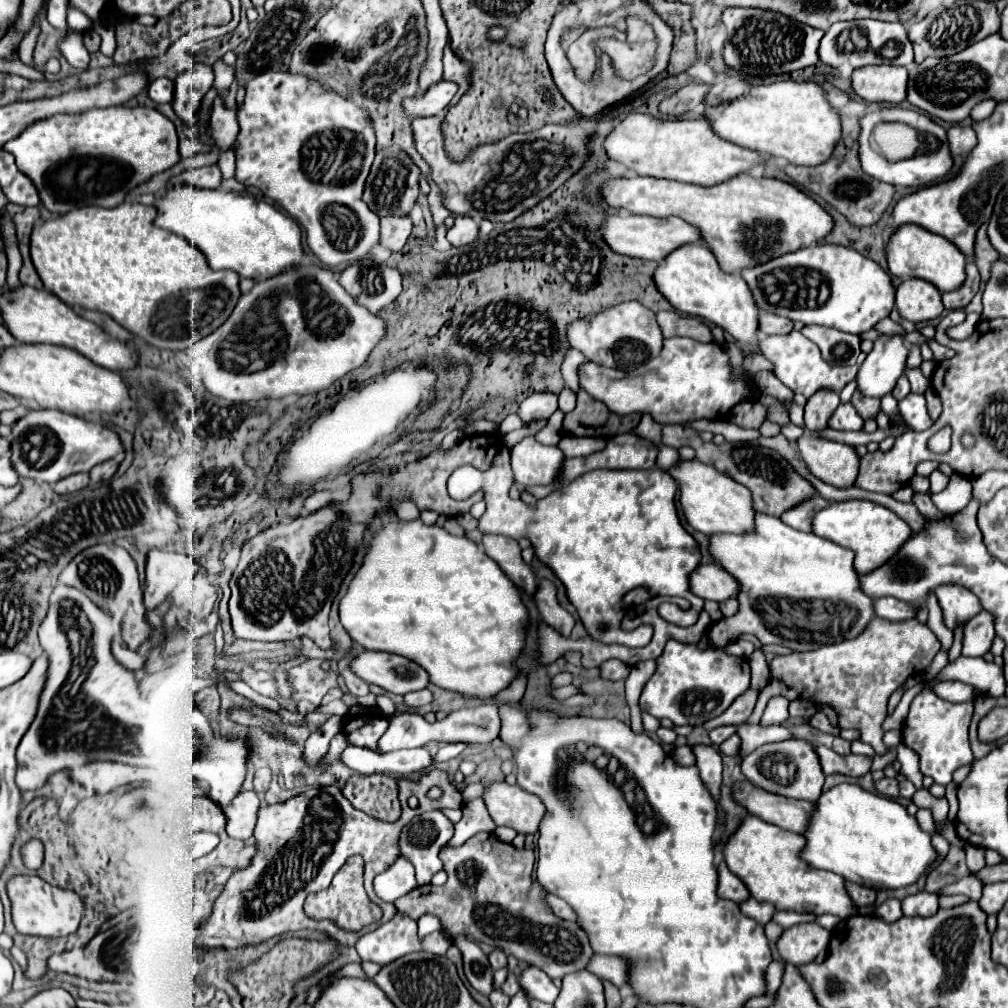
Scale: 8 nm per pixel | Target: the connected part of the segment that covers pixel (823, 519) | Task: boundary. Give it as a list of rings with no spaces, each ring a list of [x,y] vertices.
[[[858,499],[834,501],[826,509],[822,509],[814,517],[814,533],[838,543],[840,547],[852,549],[856,553],[854,567],[862,575],[872,573],[876,567],[880,567],[888,559],[892,559],[892,555],[896,555],[896,551],[900,551],[900,547],[912,537],[910,525],[904,519],[900,519],[894,511],[890,511],[878,503],[858,501]]]

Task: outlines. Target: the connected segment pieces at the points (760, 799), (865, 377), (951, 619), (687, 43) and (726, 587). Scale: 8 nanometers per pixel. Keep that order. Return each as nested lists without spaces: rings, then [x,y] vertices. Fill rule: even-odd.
[[[736,783],[734,797],[752,815],[764,819],[766,823],[778,825],[782,829],[788,829],[788,831],[800,833],[800,835],[804,835],[804,831],[808,831],[810,815],[814,813],[814,807],[816,807],[816,803],[812,803],[812,801],[780,797],[780,795],[762,791],[760,787],[754,787],[752,783]]]
[[[882,335],[878,341],[874,341],[874,349],[860,365],[860,371],[856,375],[858,391],[876,399],[892,393],[898,377],[904,373],[906,357],[908,349],[902,337]]]
[[[940,585],[936,587],[936,595],[944,611],[944,623],[950,629],[954,629],[958,623],[966,623],[982,611],[980,601],[976,599],[976,595],[972,595],[972,591],[966,591],[966,587]]]
[[[682,5],[680,13],[660,13],[666,23],[674,27],[676,39],[670,55],[670,65],[664,75],[680,75],[686,73],[698,57],[698,45],[696,45],[696,31],[692,25],[692,7]]]
[[[718,563],[710,565],[700,565],[692,575],[690,575],[690,589],[702,599],[712,599],[712,601],[726,601],[726,599],[738,599],[740,595],[740,583],[724,571]]]

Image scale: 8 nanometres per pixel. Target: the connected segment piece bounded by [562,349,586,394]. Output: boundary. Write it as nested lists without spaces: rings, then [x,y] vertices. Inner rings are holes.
[[[570,349],[568,355],[564,357],[564,365],[562,365],[562,377],[564,377],[566,385],[572,387],[576,394],[579,391],[578,369],[580,369],[580,363],[584,363],[584,361],[586,361],[586,357],[578,349]]]

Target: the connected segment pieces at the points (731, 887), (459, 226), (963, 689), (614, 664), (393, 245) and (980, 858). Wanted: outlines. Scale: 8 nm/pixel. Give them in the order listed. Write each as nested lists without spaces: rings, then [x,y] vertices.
[[[724,859],[718,863],[718,891],[716,893],[718,893],[718,897],[730,899],[734,903],[742,903],[742,901],[746,901],[750,897],[746,885],[736,875],[732,875],[728,871]]]
[[[458,215],[456,223],[452,229],[448,229],[448,241],[454,247],[462,247],[462,245],[470,245],[478,239],[478,223],[472,217],[464,217]]]
[[[946,681],[944,683],[938,683],[938,685],[934,687],[934,691],[936,691],[942,699],[946,699],[946,701],[952,703],[973,700],[975,694],[974,687],[968,684],[960,683],[959,681]]]
[[[608,659],[600,665],[600,677],[608,679],[608,681],[626,679],[628,673],[630,673],[630,667],[626,663],[620,663],[618,659]]]
[[[384,217],[380,221],[380,245],[396,253],[404,247],[410,231],[410,217]]]
[[[966,845],[966,861],[968,861],[968,869],[970,869],[972,873],[980,871],[980,867],[986,865],[982,851],[978,851],[978,849],[972,847],[972,845]]]

